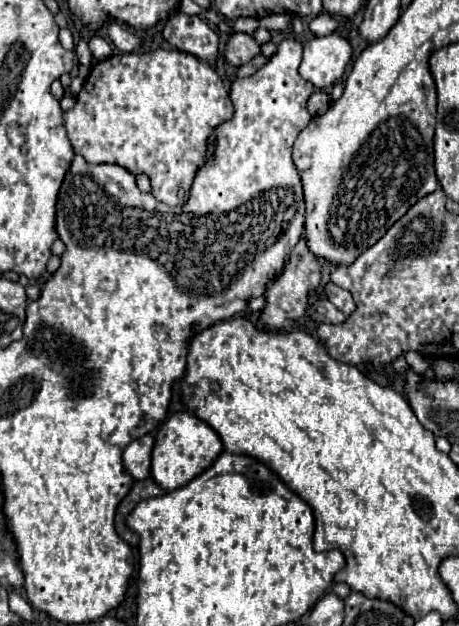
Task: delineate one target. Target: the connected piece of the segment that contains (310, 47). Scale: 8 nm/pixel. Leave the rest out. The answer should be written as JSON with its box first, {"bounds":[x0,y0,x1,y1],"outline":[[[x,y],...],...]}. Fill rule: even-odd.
{"bounds":[298,34,352,90],"outline":[[[340,34],[312,38],[304,44],[304,58],[298,72],[304,80],[314,84],[314,88],[326,90],[342,78],[350,58],[352,48]]]}

